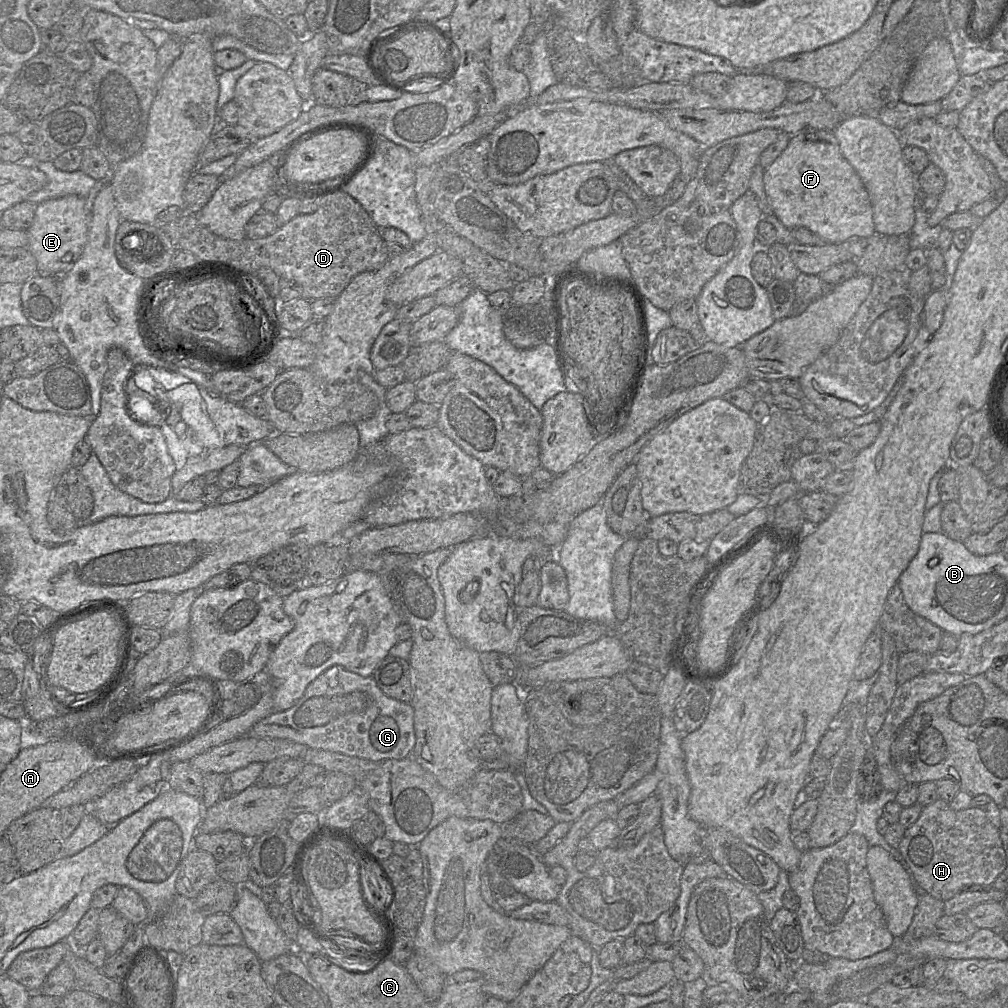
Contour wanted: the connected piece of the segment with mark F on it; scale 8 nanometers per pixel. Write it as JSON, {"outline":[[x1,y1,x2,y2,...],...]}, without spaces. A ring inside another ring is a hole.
{"outline":[[803,130,791,135,785,150,765,169,763,181,773,214,790,230,805,227,827,244,838,244,876,233,869,194,855,169,842,155,838,142,833,144,824,137]]}

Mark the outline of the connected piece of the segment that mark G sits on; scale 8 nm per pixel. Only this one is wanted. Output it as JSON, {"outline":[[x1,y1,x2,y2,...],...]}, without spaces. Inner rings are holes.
{"outline":[[339,665,322,672,291,708,271,712,255,723,246,735,289,739,309,748,373,762,410,757,416,742,412,705,387,697,372,676,362,677]]}

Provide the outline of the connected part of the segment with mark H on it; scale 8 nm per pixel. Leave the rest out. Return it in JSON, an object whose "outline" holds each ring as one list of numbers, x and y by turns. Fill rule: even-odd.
{"outline":[[941,799,923,807,917,821,905,830,898,850,916,887,941,901,952,898,970,885,992,885,1006,868,1000,830,991,824,984,812,975,807,953,810,949,803]]}

